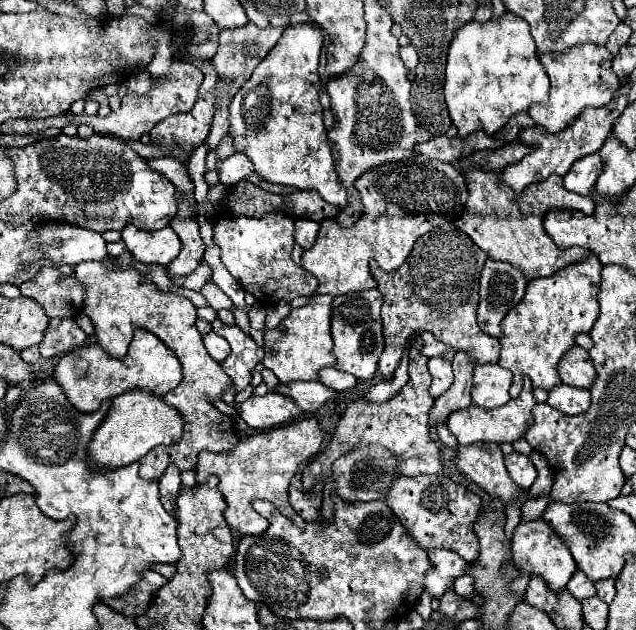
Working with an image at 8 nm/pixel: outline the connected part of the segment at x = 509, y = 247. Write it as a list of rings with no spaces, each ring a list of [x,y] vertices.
[[[471,168],[465,174],[469,188],[467,208],[463,216],[455,222],[457,228],[463,230],[489,258],[513,264],[523,272],[527,280],[551,276],[565,266],[589,258],[591,254],[589,250],[575,250],[575,248],[559,250],[551,240],[551,236],[545,232],[543,218],[553,208],[569,208],[569,210],[581,210],[583,214],[591,214],[595,208],[591,196],[569,192],[563,188],[561,176],[549,176],[543,182],[529,184],[523,190],[523,198],[515,198],[511,188],[499,184],[497,176],[499,172],[485,172],[479,168]]]

